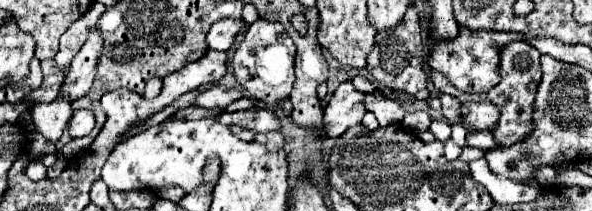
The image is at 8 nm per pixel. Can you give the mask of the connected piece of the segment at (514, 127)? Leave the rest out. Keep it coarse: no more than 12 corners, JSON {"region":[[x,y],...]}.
{"region":[[526,41],[500,51],[500,83],[466,95],[430,69],[430,81],[460,103],[494,103],[500,147],[532,133],[540,51]]}

